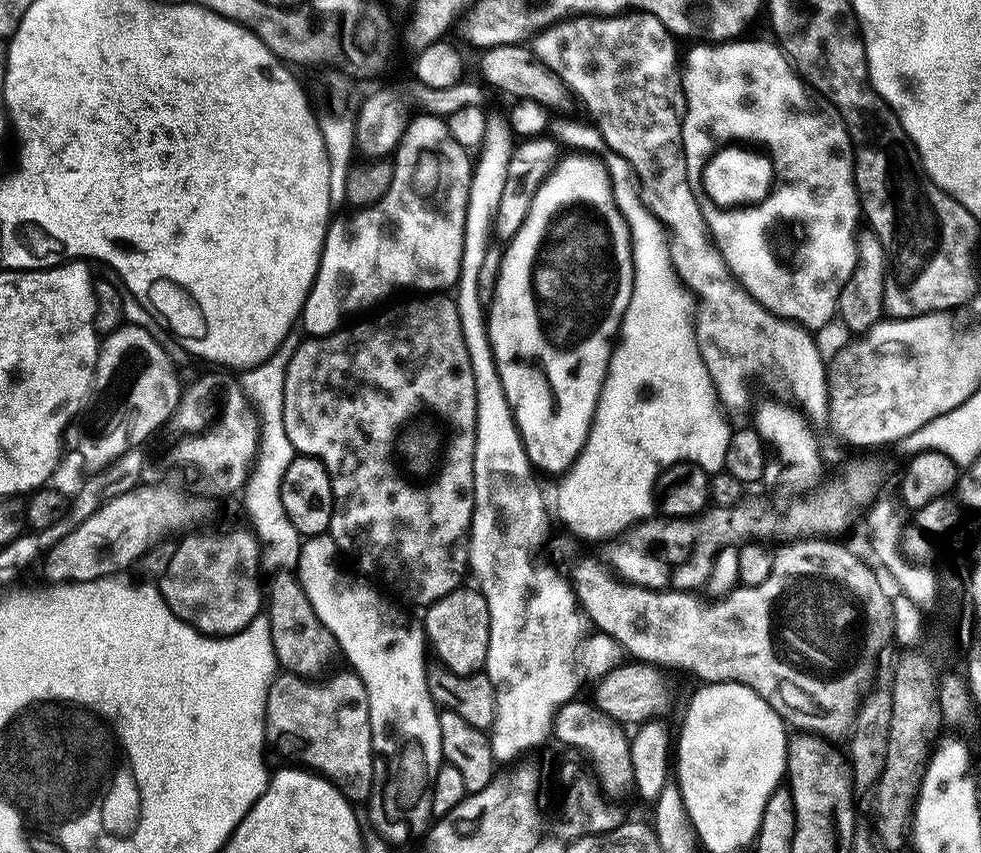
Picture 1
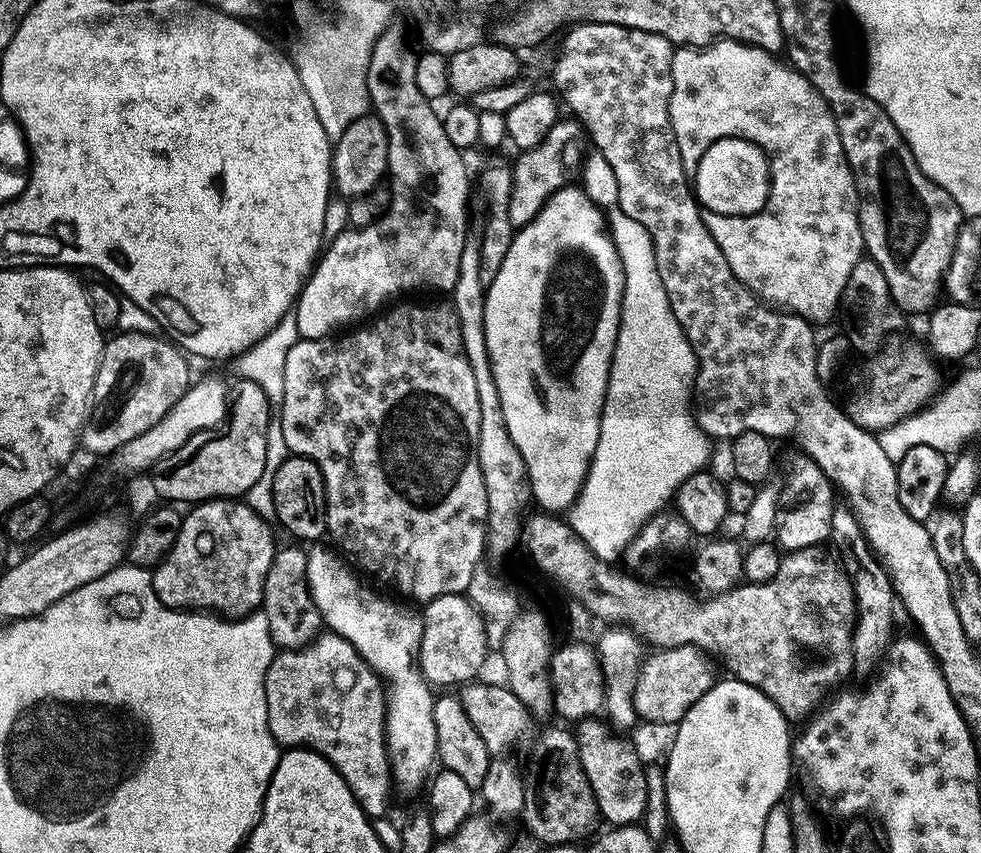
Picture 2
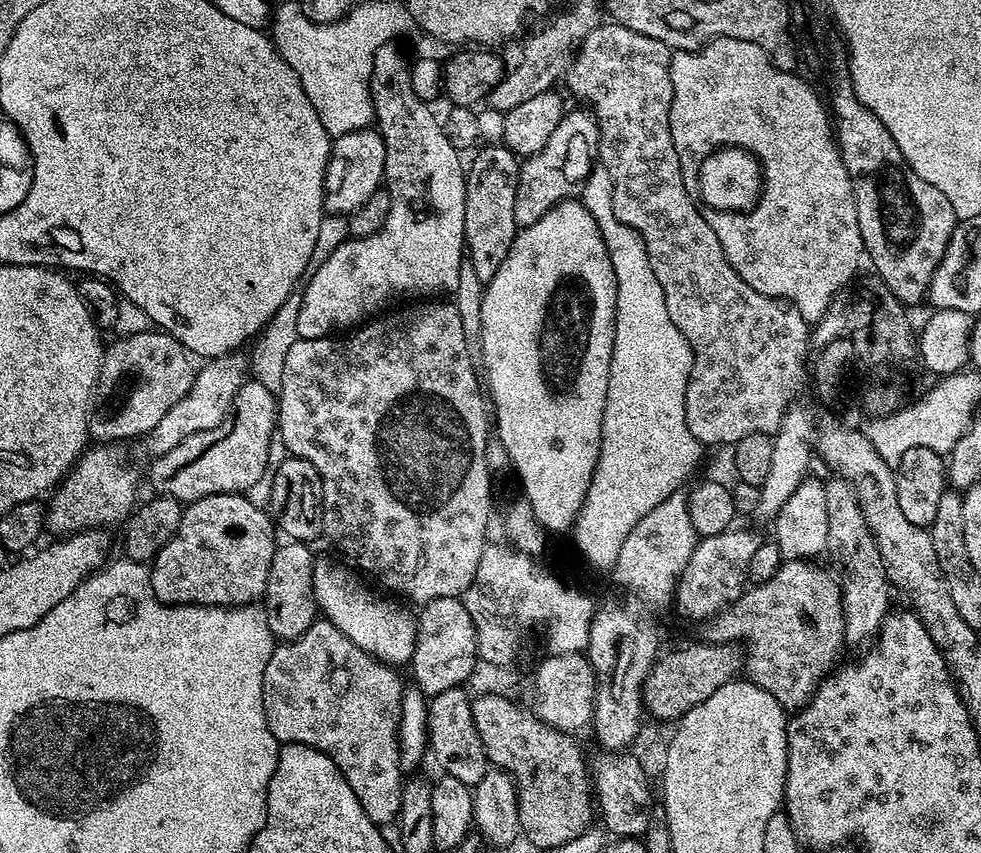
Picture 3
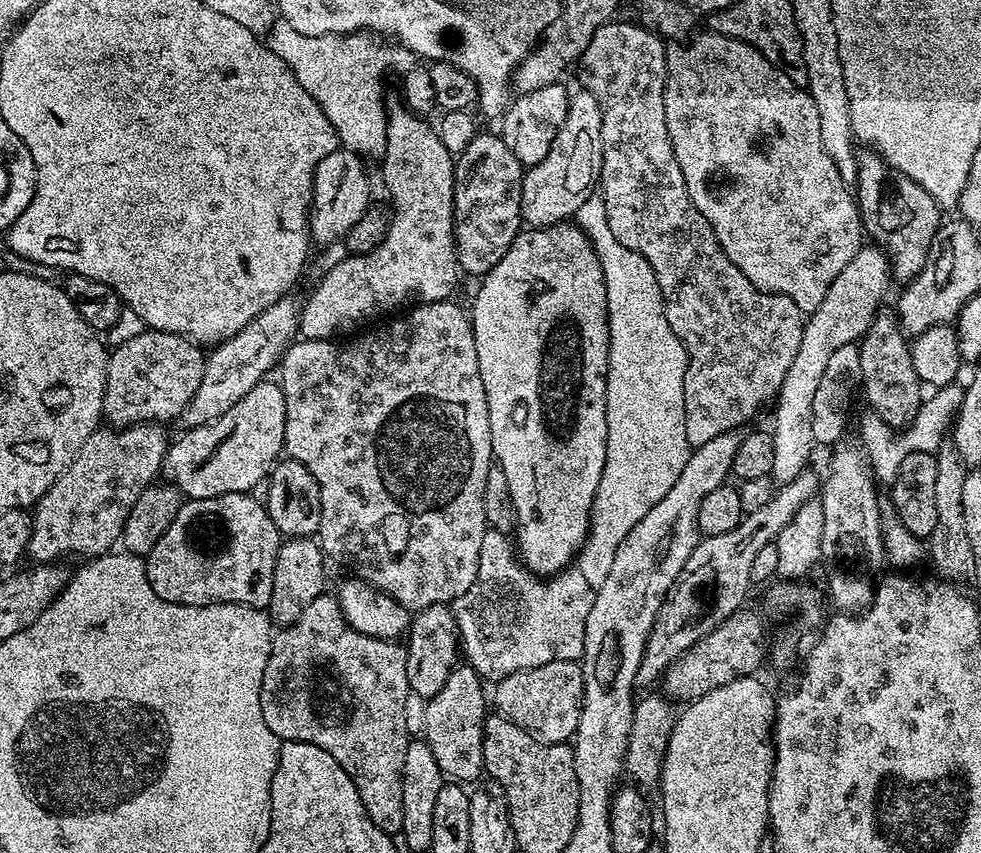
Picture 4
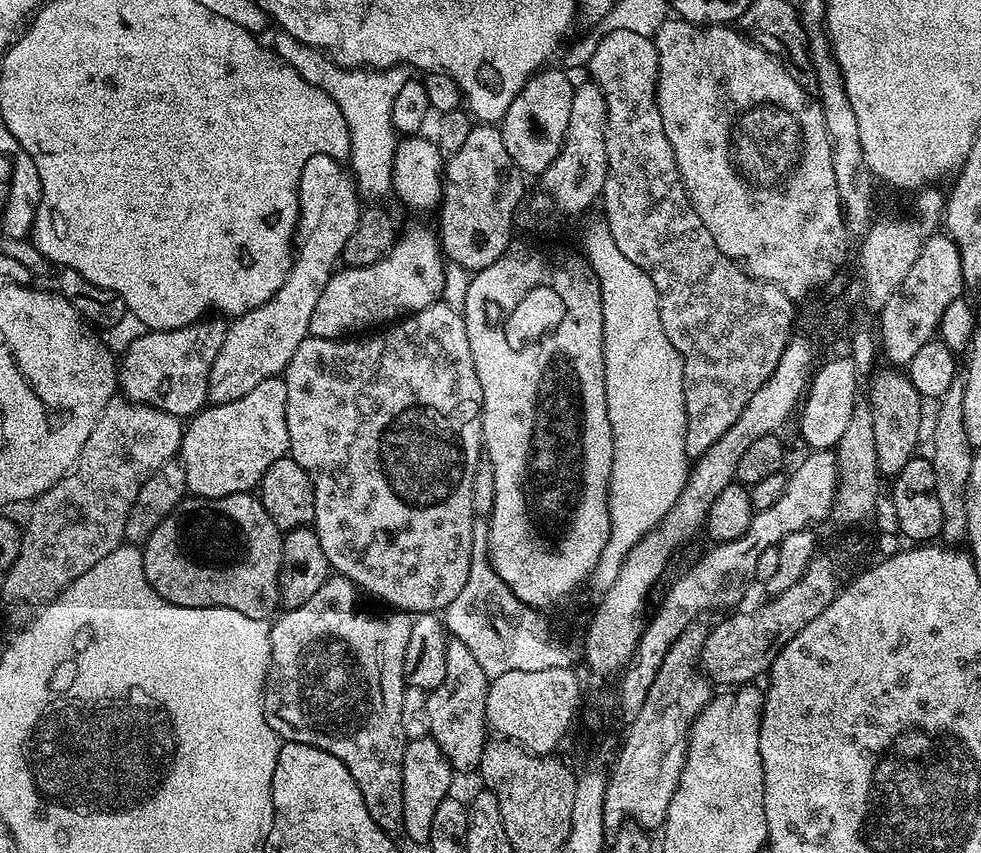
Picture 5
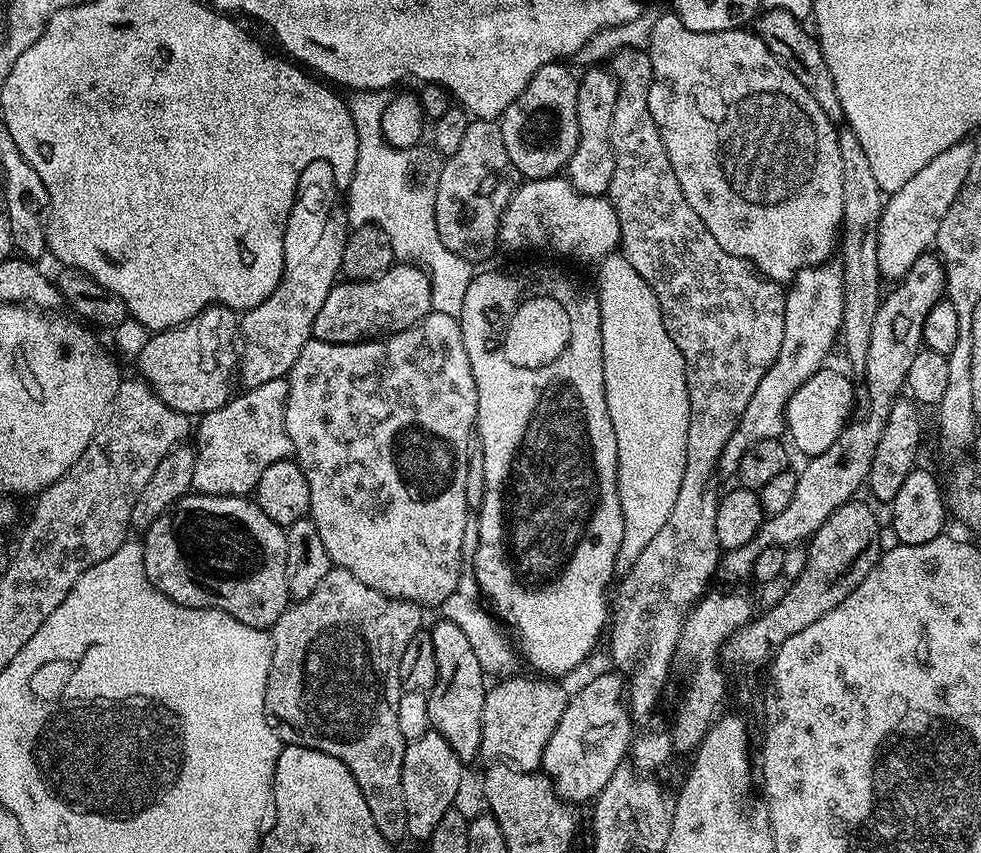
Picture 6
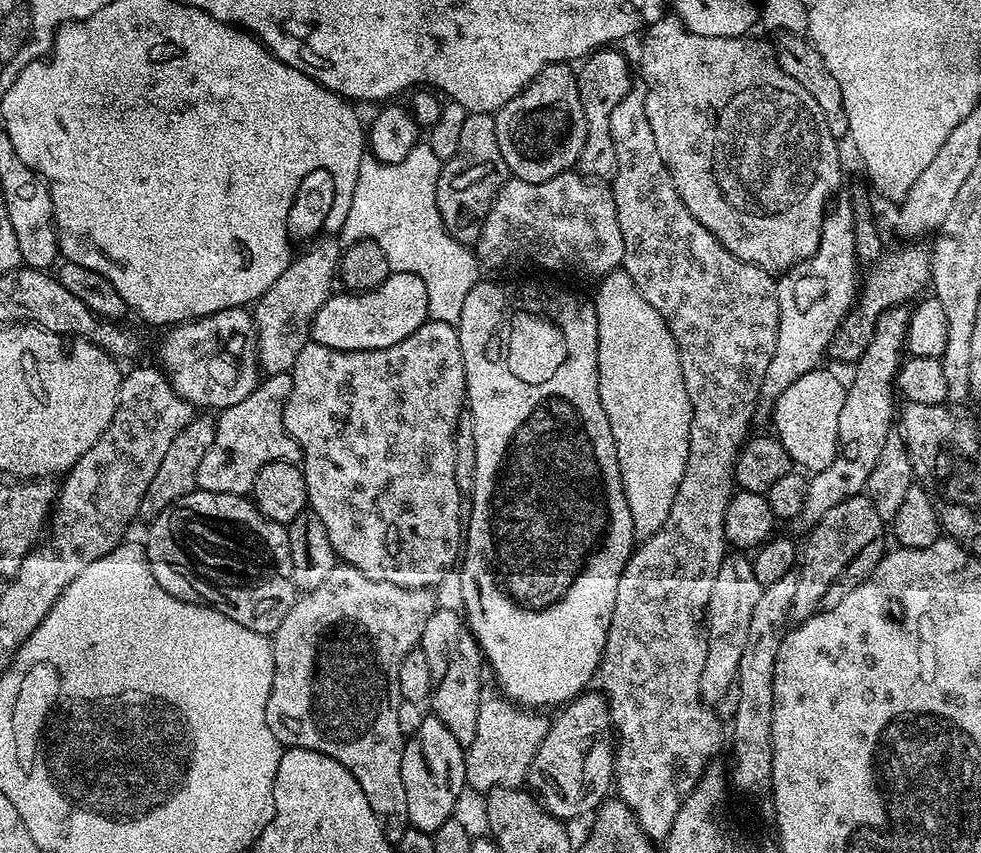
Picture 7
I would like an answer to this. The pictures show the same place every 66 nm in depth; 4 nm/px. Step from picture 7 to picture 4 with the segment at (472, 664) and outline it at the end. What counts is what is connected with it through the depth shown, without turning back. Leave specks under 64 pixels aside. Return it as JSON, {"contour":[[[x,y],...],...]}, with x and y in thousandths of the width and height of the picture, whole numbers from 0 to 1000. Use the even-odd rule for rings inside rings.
{"contour":[[[476,776],[470,777],[461,784],[459,795],[446,809],[446,814],[435,817],[432,830],[432,859],[430,866],[436,872],[438,880],[442,884],[446,900],[453,912],[461,917],[468,917],[470,920],[477,921],[480,914],[488,916],[494,909],[493,903],[493,846],[495,834],[493,829],[498,829],[499,821],[493,817],[494,798],[490,796],[488,789]]]}

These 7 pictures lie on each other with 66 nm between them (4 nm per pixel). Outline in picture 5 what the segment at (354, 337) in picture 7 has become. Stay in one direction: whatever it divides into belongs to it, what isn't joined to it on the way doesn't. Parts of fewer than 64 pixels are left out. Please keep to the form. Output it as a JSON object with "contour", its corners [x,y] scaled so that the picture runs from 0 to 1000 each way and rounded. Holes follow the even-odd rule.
{"contour":[[[436,267],[409,271],[400,292],[384,309],[368,314],[351,312],[339,319],[336,331],[332,331],[332,340],[328,340],[324,349],[324,359],[320,359],[314,392],[346,399],[386,386],[426,363],[434,363],[434,359],[445,355],[453,346],[454,313],[451,283],[441,268],[440,272]]]}

